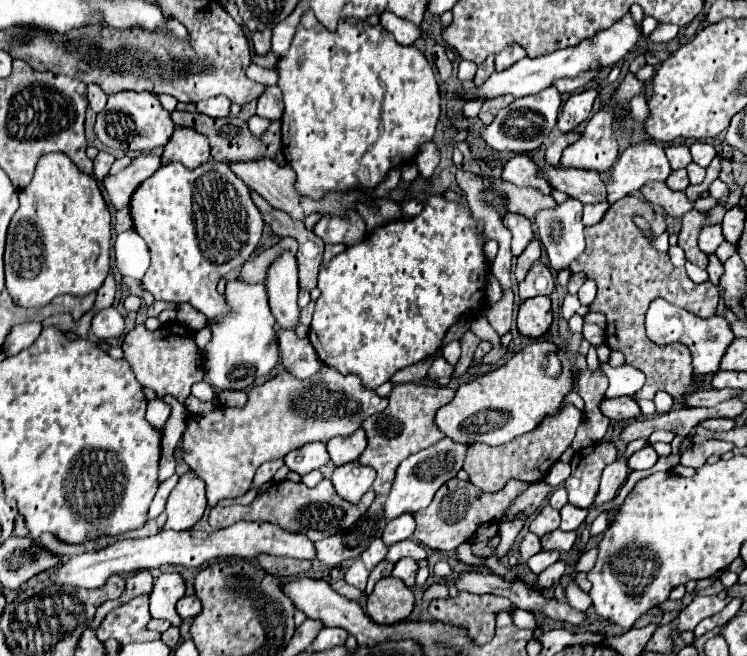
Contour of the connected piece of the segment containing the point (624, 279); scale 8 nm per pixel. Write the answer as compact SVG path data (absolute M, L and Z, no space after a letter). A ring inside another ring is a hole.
M625 196L611 204L603 220L595 226L585 228L587 248L579 260L571 264L571 272L585 272L587 278L597 284L597 298L591 304L593 312L607 316L605 340L611 350L625 354L625 362L645 372L647 382L639 390L639 398L653 400L657 390L665 390L675 400L681 400L687 392L695 390L695 376L691 368L691 354L684 344L675 342L667 346L651 344L645 334L645 312L655 298L665 298L667 302L687 308L697 316L713 316L717 312L719 290L715 284L695 284L689 280L685 268L675 268L667 254L653 250L649 238L645 238L633 224L633 216L641 216L651 224L653 234L665 232L665 218L657 214L649 202Z

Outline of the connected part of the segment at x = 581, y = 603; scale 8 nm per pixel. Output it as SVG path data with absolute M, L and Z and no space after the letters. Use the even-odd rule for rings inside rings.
M569 582L565 594L567 594L567 598L569 598L569 604L571 604L575 610L587 610L587 608L591 606L589 594L581 592L581 590L577 588L577 584L573 584L573 582Z

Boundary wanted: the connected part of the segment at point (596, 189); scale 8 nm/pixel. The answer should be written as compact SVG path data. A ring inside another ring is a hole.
M545 166L539 168L539 176L543 176L551 188L561 190L569 196L579 198L583 204L603 202L605 182L597 172L581 170L581 168L561 168L561 166Z

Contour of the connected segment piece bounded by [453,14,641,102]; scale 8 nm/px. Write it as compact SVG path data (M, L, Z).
M627 14L623 20L619 20L617 24L613 24L607 30L601 30L593 40L583 40L579 46L575 48L565 48L565 50L557 50L539 58L523 58L519 62L515 62L511 68L503 70L503 72L493 72L483 86L479 86L475 92L465 90L465 88L457 88L453 92L455 98L461 98L465 102L471 100L491 100L497 96L505 96L511 94L515 98L523 98L523 96L531 96L541 92L543 88L551 86L553 80L557 78L567 78L567 76L577 76L579 72L587 72L587 70L595 70L595 68L603 68L603 66L613 66L617 64L627 52L631 52L631 48L637 44L641 36L641 28L637 28L631 20L631 14Z

